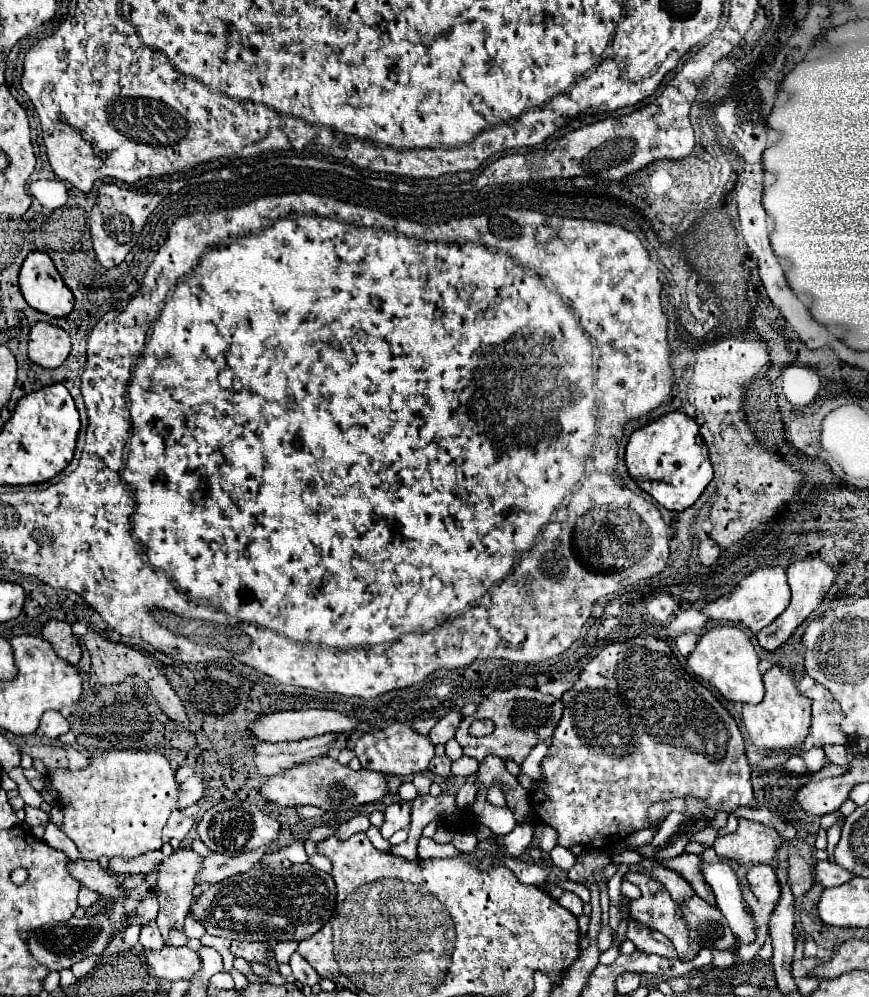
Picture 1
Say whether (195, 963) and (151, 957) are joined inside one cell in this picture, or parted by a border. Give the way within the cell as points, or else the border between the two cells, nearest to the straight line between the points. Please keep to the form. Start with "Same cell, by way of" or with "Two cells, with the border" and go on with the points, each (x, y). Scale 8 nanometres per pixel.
Same cell, by way of (154, 959)

